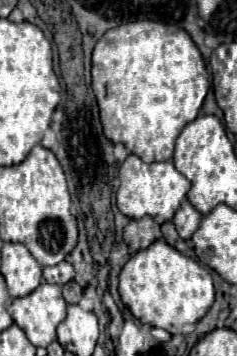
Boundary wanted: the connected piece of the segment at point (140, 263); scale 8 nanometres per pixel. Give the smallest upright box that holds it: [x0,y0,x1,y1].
[119,239,215,335]

